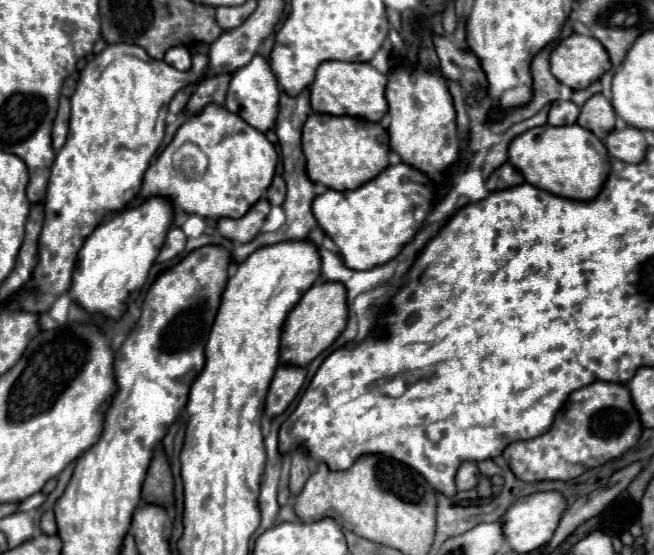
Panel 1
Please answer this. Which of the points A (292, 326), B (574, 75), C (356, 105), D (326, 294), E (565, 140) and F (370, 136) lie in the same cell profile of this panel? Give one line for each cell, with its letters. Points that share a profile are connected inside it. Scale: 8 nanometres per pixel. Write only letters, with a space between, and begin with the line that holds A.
A D
B
C
E
F

